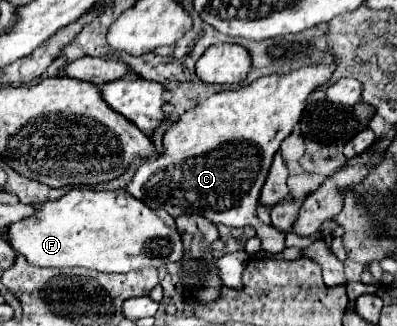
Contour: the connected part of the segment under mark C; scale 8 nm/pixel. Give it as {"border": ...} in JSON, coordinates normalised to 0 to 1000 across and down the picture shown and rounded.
{"border":[[[836,190],[796,196],[710,233],[665,233],[599,276],[534,288],[443,374],[428,374],[408,423],[408,472],[348,509],[317,589],[378,638],[413,638],[438,669],[479,650],[519,663],[534,687],[635,693],[660,730],[660,767],[710,773],[720,718],[660,687],[645,663],[655,583],[710,429],[761,362],[776,288],[821,258],[836,221]]]}

